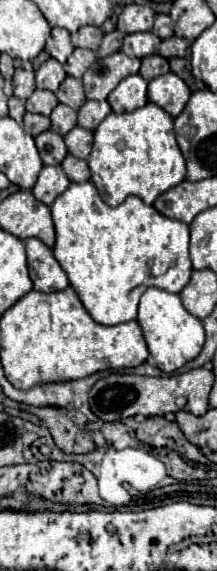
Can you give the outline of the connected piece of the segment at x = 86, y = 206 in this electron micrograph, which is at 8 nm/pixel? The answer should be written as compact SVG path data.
M91 182L71 184L51 206L53 224L57 232L57 242L53 254L61 268L67 272L69 282L91 318L105 326L115 326L121 322L135 320L137 302L145 288L157 286L165 292L181 292L191 278L193 266L189 260L189 226L181 220L167 218L159 214L153 206L145 204L137 196L129 196L123 204L111 208L107 206L97 188Z

